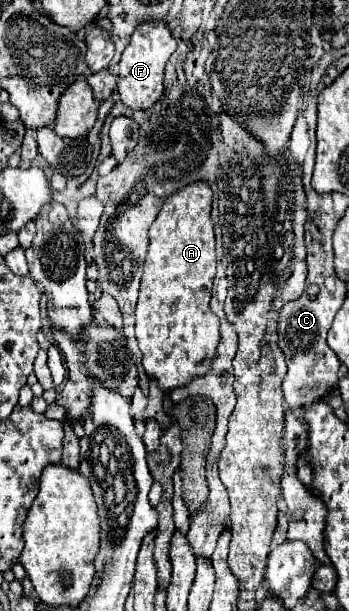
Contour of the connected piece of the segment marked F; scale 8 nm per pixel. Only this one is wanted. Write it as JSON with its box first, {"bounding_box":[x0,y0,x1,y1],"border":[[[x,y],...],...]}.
{"bounding_box":[118,20,176,110],"border":[[[152,20],[152,22],[140,24],[134,30],[130,44],[122,54],[120,74],[118,74],[118,94],[128,108],[146,110],[158,102],[158,98],[164,94],[164,86],[162,86],[164,64],[168,62],[174,50],[176,50],[176,40],[172,38],[172,32],[168,30],[166,22]]]}

